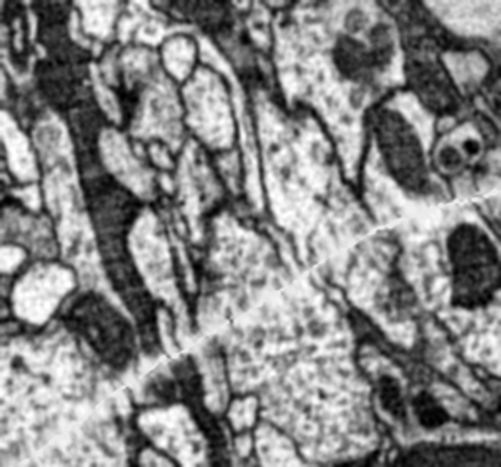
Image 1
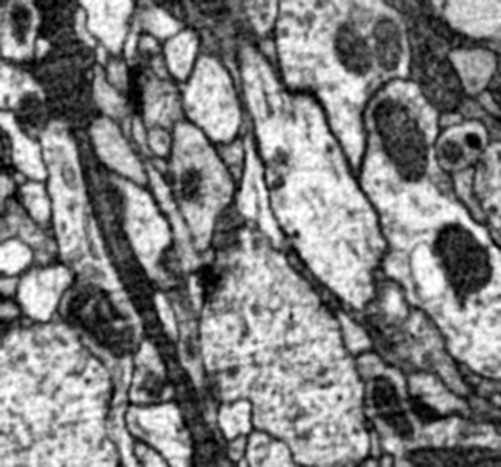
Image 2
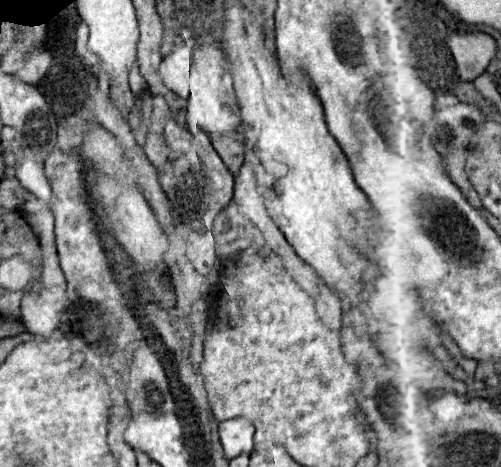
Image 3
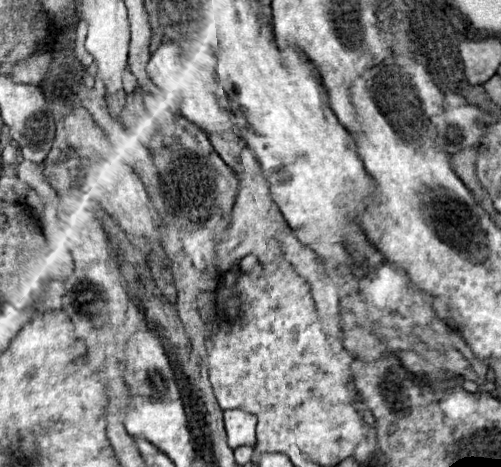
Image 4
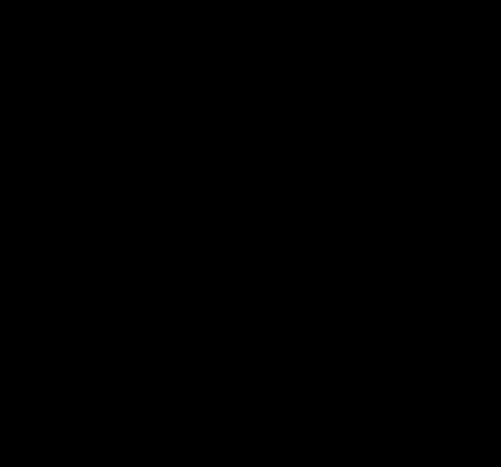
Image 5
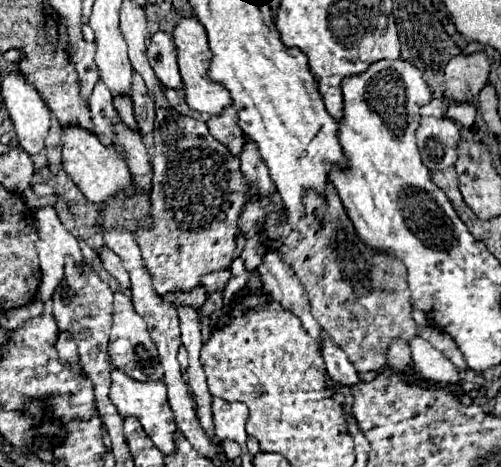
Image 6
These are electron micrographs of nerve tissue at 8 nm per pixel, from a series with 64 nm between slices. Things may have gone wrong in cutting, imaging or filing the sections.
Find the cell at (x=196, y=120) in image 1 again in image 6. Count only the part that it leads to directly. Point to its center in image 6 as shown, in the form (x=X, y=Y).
(x=203, y=97)

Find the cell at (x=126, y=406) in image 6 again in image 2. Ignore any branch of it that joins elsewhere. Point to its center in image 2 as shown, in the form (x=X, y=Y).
(x=162, y=428)

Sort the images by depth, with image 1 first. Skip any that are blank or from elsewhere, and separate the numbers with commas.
1, 2, 3, 4, 6

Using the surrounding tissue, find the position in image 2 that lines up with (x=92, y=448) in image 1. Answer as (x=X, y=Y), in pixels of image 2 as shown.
(x=87, y=451)

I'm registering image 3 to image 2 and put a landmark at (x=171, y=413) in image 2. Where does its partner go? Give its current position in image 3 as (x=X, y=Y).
(x=174, y=429)

